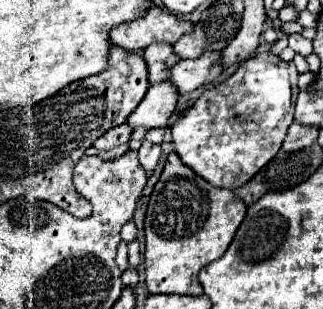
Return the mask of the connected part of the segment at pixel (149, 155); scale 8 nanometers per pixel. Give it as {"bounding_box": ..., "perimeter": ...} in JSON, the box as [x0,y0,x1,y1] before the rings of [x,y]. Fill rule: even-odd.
{"bounding_box":[137,141,161,171],"perimeter":[[[143,141],[141,149],[139,149],[137,153],[139,153],[139,165],[141,165],[145,171],[153,171],[155,165],[157,165],[157,161],[159,161],[159,157],[161,157],[161,147]]]}

